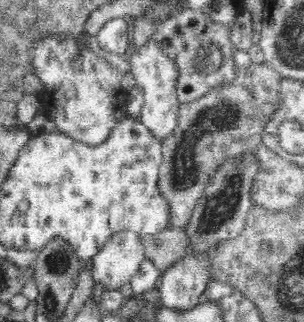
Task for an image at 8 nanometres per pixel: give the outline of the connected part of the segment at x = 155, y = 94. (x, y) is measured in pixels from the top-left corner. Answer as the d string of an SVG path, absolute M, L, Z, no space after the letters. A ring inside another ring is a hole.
M148 41L144 46L132 53L130 64L136 86L143 92L144 96L140 121L143 126L147 127L149 133L162 143L173 132L180 109L177 93L175 93L175 78L177 78L175 63L169 61L167 55L158 48L155 42Z

